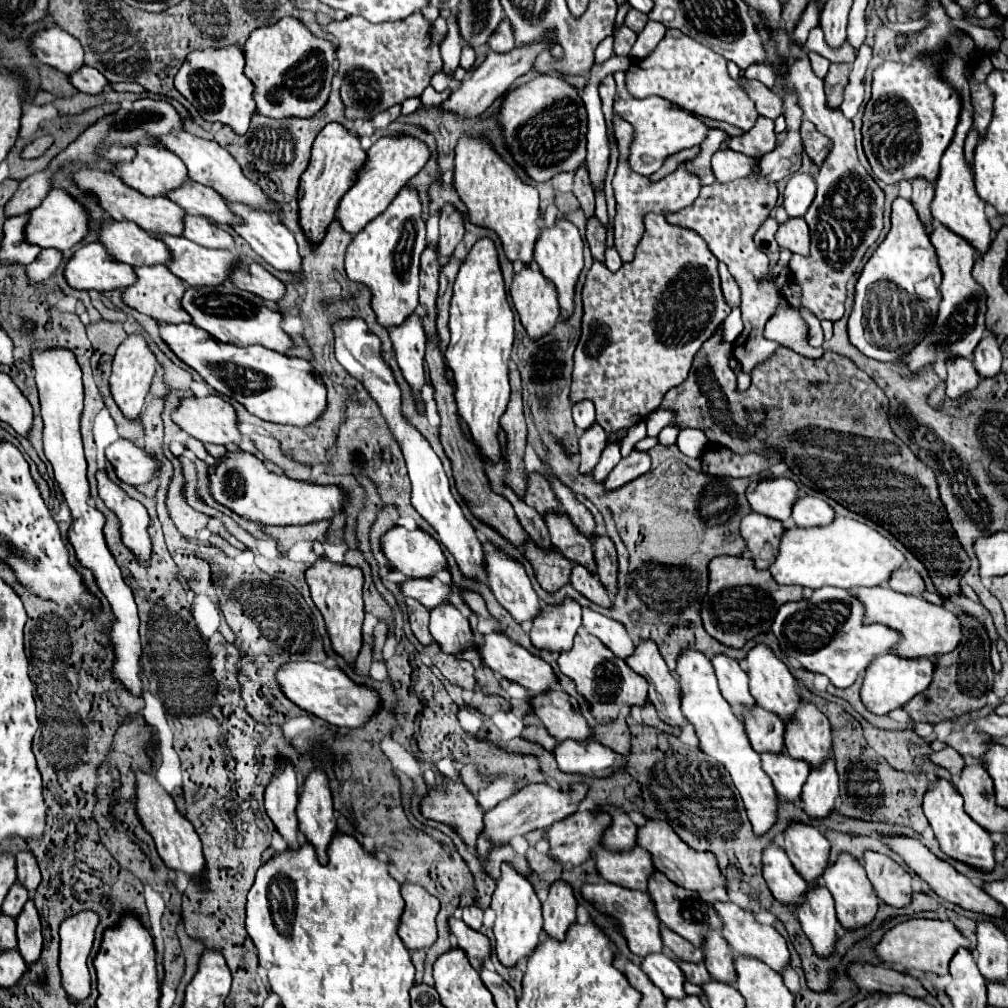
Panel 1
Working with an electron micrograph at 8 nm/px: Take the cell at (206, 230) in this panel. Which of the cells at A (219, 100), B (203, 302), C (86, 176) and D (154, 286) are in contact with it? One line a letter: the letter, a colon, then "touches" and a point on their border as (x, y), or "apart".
A: apart
B: apart
C: touches (183, 224)
D: apart

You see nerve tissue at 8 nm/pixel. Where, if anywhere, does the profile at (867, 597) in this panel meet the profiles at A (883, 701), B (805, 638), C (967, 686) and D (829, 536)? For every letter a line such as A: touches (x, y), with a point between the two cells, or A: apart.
A: touches (910, 658)
B: touches (875, 623)
C: touches (959, 639)
D: touches (868, 586)

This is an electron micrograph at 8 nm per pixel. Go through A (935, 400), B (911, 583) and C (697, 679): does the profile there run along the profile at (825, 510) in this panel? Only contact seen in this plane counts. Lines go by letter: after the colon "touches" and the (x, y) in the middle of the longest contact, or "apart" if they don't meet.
A: apart
B: apart
C: apart

